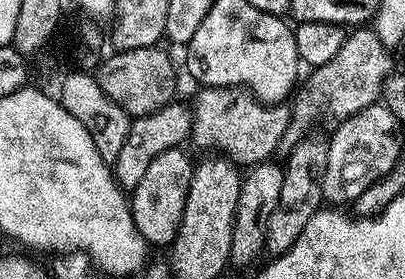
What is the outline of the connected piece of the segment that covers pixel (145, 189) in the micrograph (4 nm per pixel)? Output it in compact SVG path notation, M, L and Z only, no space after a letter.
M173 147L160 153L160 157L156 157L156 161L148 165L144 177L140 177L140 185L132 188L129 196L130 212L136 229L146 238L147 244L154 246L155 243L156 246L165 248L178 235L192 174L192 162L184 152L182 147Z

